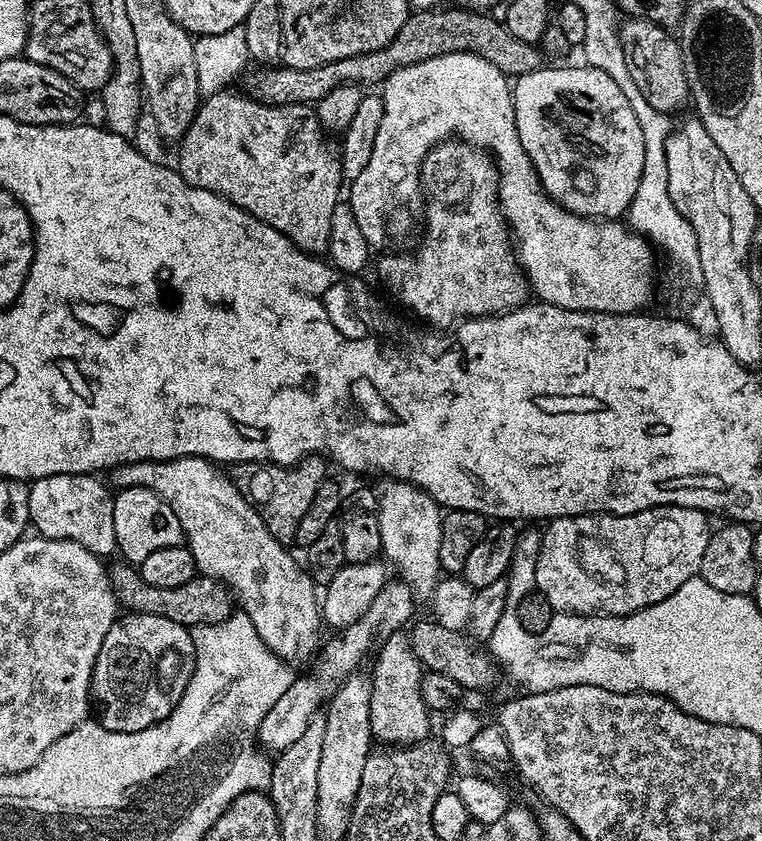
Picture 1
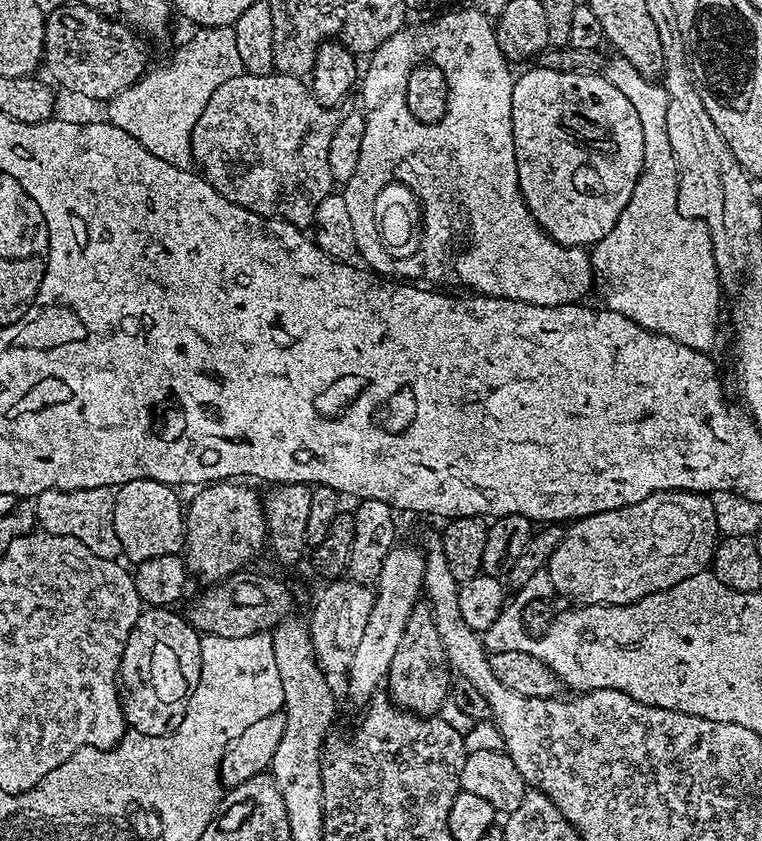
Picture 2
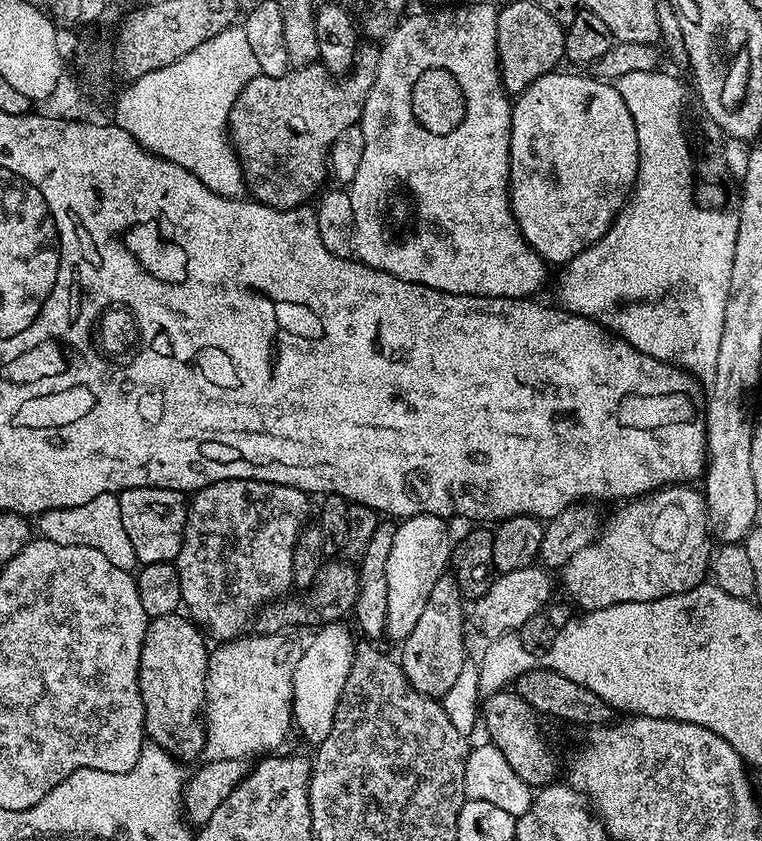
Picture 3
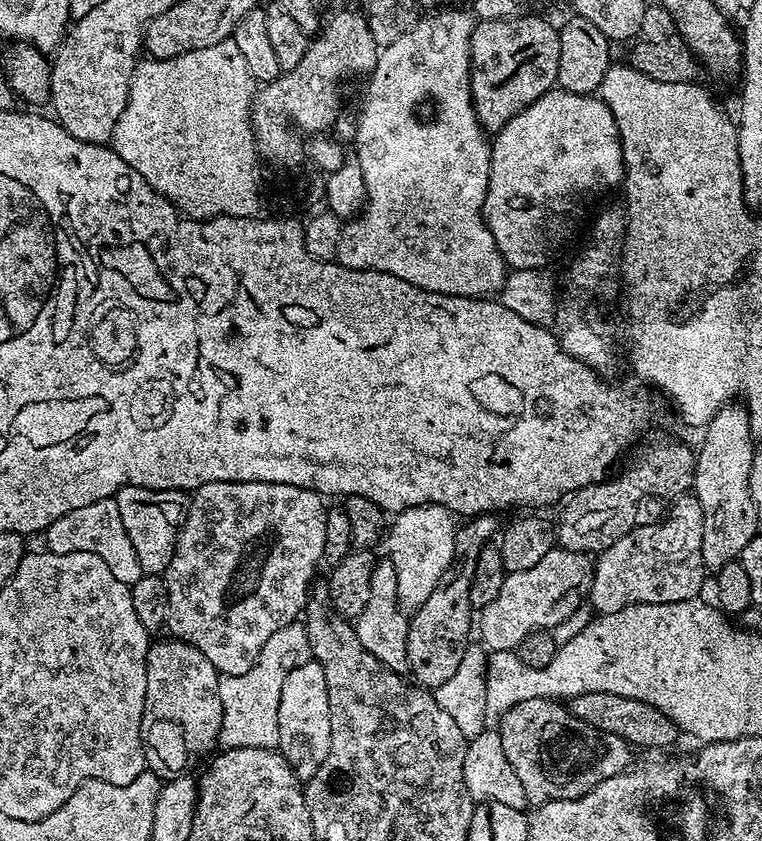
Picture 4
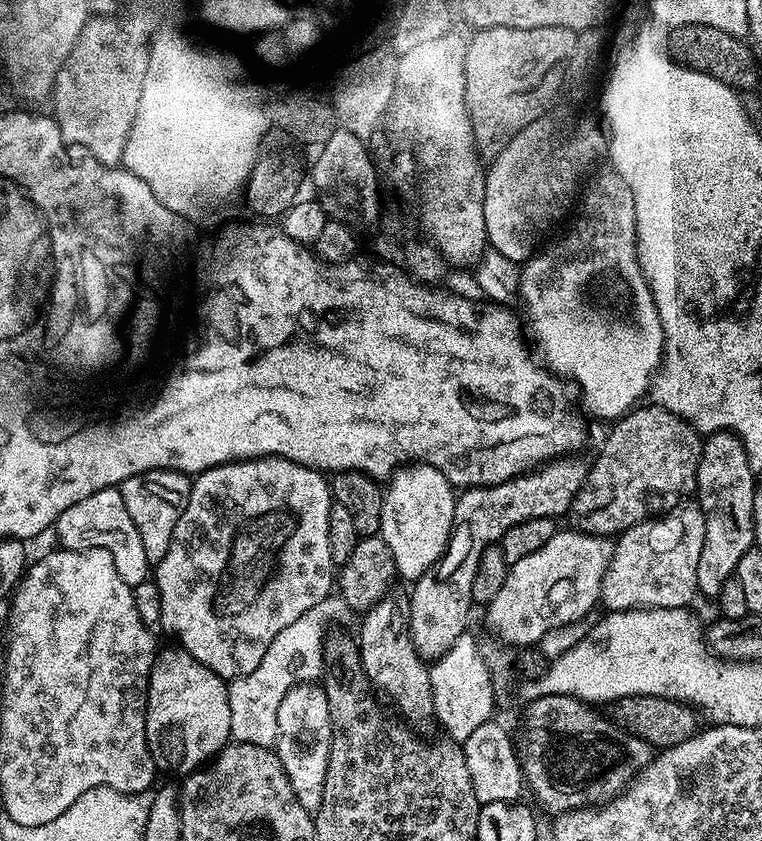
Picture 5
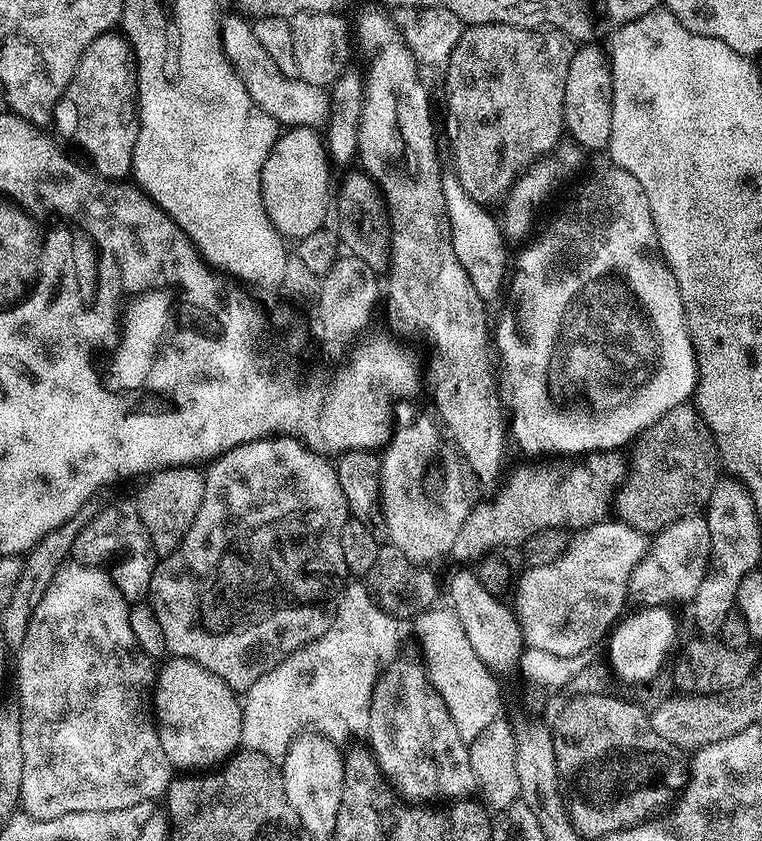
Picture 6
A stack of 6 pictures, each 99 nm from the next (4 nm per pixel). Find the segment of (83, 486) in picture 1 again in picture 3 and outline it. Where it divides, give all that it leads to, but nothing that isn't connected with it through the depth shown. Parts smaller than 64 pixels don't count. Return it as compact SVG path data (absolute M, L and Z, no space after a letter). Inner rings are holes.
M107 492L98 494L98 498L90 498L90 502L83 506L46 510L38 517L38 524L39 535L50 542L58 542L58 546L90 546L90 550L106 554L106 558L110 558L118 570L132 572L137 567L134 546L130 546L130 538L126 538L126 529L122 527L119 495Z

